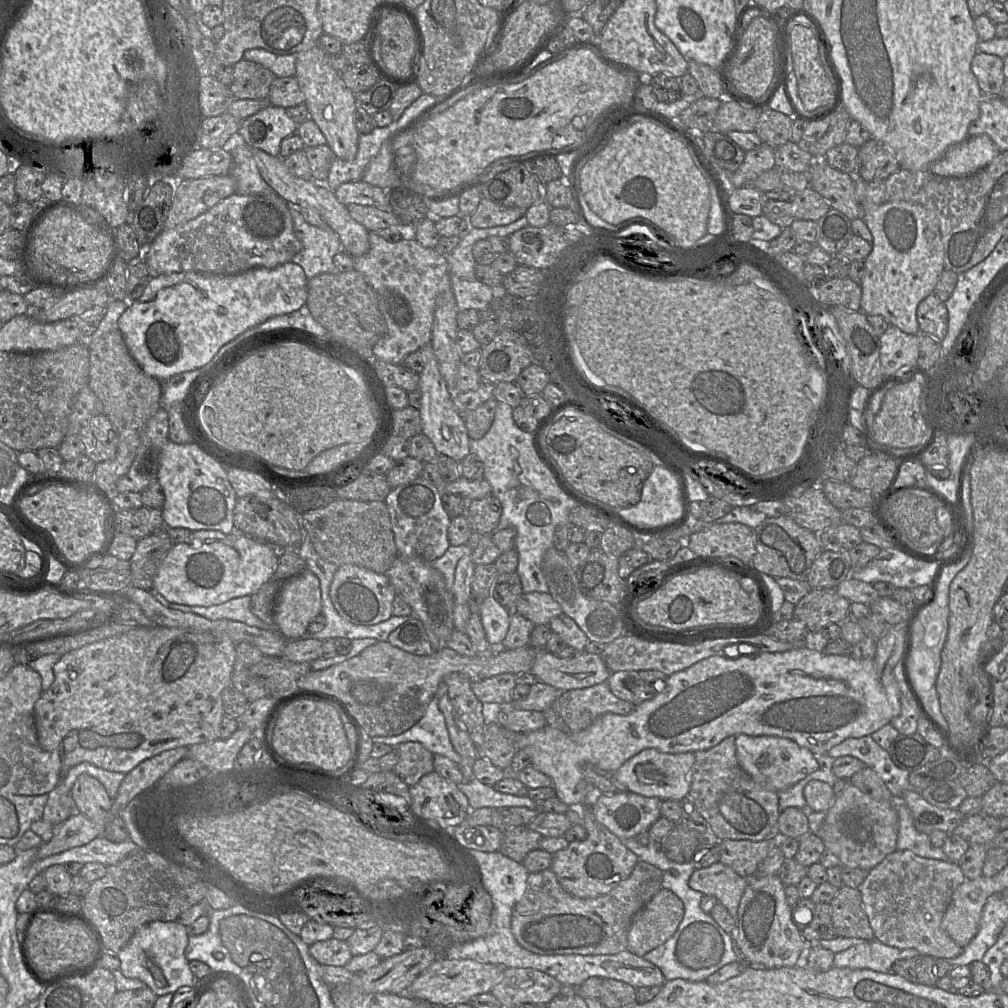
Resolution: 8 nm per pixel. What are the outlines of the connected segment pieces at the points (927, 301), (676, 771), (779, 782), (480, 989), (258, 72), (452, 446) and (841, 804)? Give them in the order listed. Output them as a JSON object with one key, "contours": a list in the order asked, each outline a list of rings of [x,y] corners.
{"contours":[[[[934,293],[922,299],[916,308],[916,320],[920,332],[942,340],[947,331],[948,314],[943,301]]],[[[646,748],[626,760],[612,775],[617,781],[617,786],[622,786],[630,792],[661,800],[680,801],[689,794],[690,774],[694,761],[694,752],[673,754]]],[[[741,733],[736,735],[735,744],[739,765],[757,783],[769,790],[777,792],[785,790],[819,767],[815,756],[809,749],[799,746],[789,738],[774,735],[752,736]]],[[[439,956],[417,976],[405,994],[415,1000],[426,1000],[437,1007],[468,1004],[473,997],[490,993],[493,987],[501,981],[503,971],[504,968],[494,964],[474,960],[449,960]]],[[[241,59],[233,66],[229,88],[236,99],[267,99],[275,74],[261,64]]],[[[431,342],[419,349],[423,355],[424,369],[419,374],[421,405],[419,408],[421,430],[433,443],[438,454],[446,455],[457,462],[462,461],[470,452],[470,438],[467,429],[456,407],[453,404],[453,392],[440,374],[438,361]]],[[[848,782],[835,794],[819,830],[825,849],[840,860],[843,867],[870,871],[896,850],[898,813],[894,802],[878,801]]]]}

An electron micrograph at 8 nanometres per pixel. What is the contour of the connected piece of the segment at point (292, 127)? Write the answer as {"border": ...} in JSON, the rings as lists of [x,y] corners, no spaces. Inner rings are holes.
{"border":[[[269,105],[240,122],[238,133],[248,146],[278,156],[283,139],[296,134],[297,124],[283,107]]]}

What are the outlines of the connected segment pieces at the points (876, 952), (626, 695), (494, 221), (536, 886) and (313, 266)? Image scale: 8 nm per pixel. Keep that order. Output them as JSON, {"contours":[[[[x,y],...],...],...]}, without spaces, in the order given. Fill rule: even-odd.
{"contours":[[[[873,939],[836,953],[833,959],[833,967],[892,973],[891,968],[895,961],[918,955],[920,953],[915,949],[898,949]]],[[[638,671],[611,672],[606,683],[617,698],[634,706],[655,696],[655,692],[640,676]]],[[[482,198],[475,212],[469,217],[469,224],[475,228],[505,226],[524,216],[526,210],[509,208]]],[[[638,861],[631,875],[609,893],[590,899],[574,897],[563,890],[551,868],[529,873],[526,890],[512,913],[511,931],[517,943],[540,955],[614,955],[625,951],[633,917],[662,888],[662,871],[647,862]]],[[[287,204],[295,236],[302,245],[291,262],[302,267],[308,280],[323,273],[340,273],[333,263],[333,257],[344,252],[338,235],[331,228],[318,228],[308,224],[295,209],[296,204]]]]}

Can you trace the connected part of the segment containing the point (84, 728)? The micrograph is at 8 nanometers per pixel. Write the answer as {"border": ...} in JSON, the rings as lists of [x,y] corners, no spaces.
{"border":[[[158,625],[134,628],[128,632],[87,644],[62,655],[54,665],[54,681],[52,685],[42,692],[34,705],[34,722],[38,742],[42,749],[51,753],[53,761],[59,760],[59,782],[64,781],[68,771],[81,762],[89,762],[110,771],[128,773],[140,762],[165,750],[219,739],[221,722],[224,716],[221,693],[226,686],[231,684],[235,659],[236,644],[225,632],[218,630],[186,630]]]}

